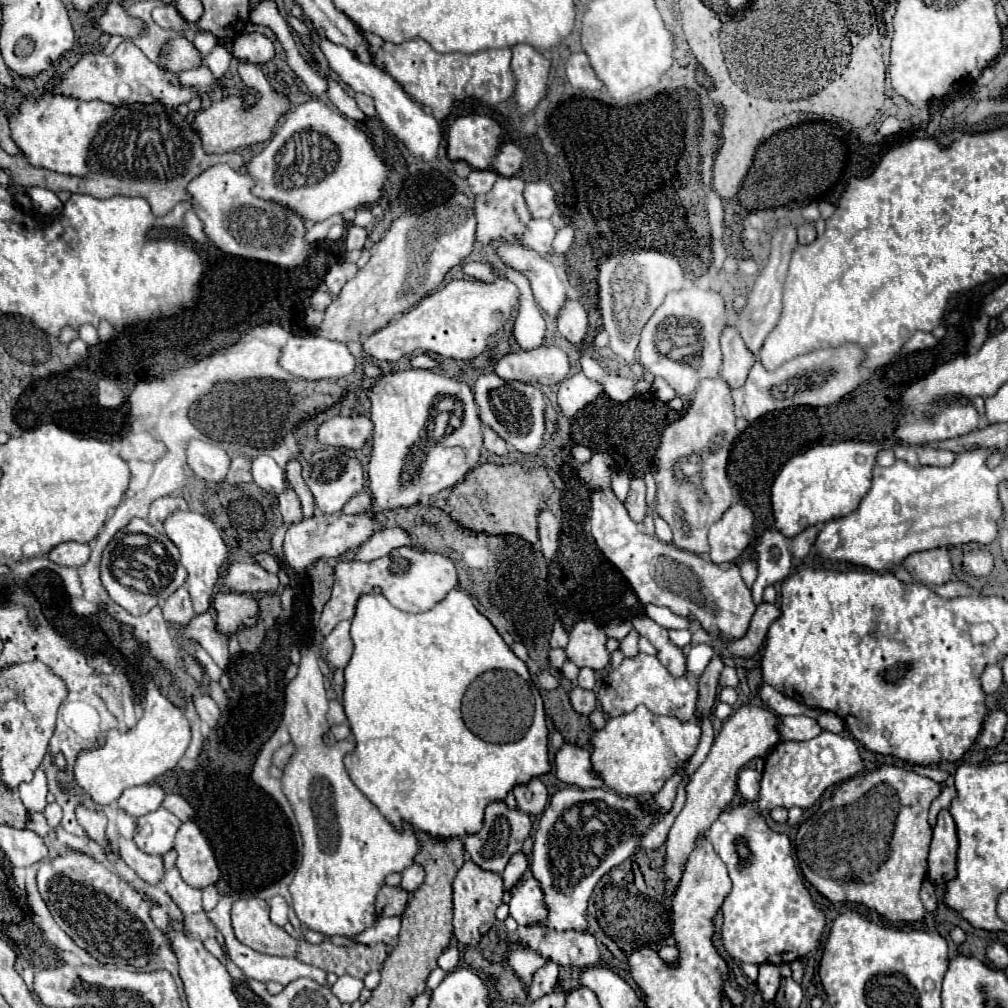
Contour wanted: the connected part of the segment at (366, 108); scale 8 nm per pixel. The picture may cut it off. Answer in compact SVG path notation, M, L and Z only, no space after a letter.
M356 93L354 99L358 101L358 107L364 111L364 115L368 115L368 117L374 117L374 115L376 115L376 109L374 109L374 101L372 101L372 97L368 97L368 95L364 95L364 93Z

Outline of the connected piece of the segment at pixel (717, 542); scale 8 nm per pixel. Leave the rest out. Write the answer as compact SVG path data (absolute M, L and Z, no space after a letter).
M738 499L710 527L710 559L714 563L734 561L754 537L754 513L744 499Z

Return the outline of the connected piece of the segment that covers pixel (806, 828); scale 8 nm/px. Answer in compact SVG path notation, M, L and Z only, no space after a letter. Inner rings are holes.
M896 765L880 767L844 781L798 829L796 857L806 881L832 903L860 903L876 909L890 921L920 921L926 913L920 901L920 887L928 871L926 857L932 839L928 807L938 795L940 785L936 781Z

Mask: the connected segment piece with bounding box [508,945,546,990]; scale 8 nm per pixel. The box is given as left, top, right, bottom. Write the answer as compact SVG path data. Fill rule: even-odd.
M510 945L508 963L526 990L529 989L532 975L536 973L536 969L540 969L544 965L544 961L546 959L538 957L538 953L530 953L530 949L526 949L522 945Z

